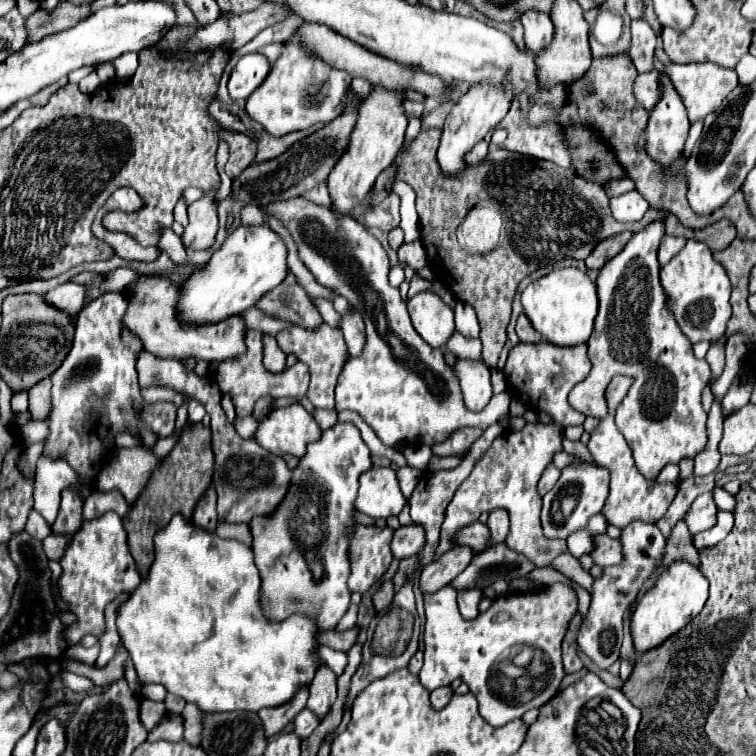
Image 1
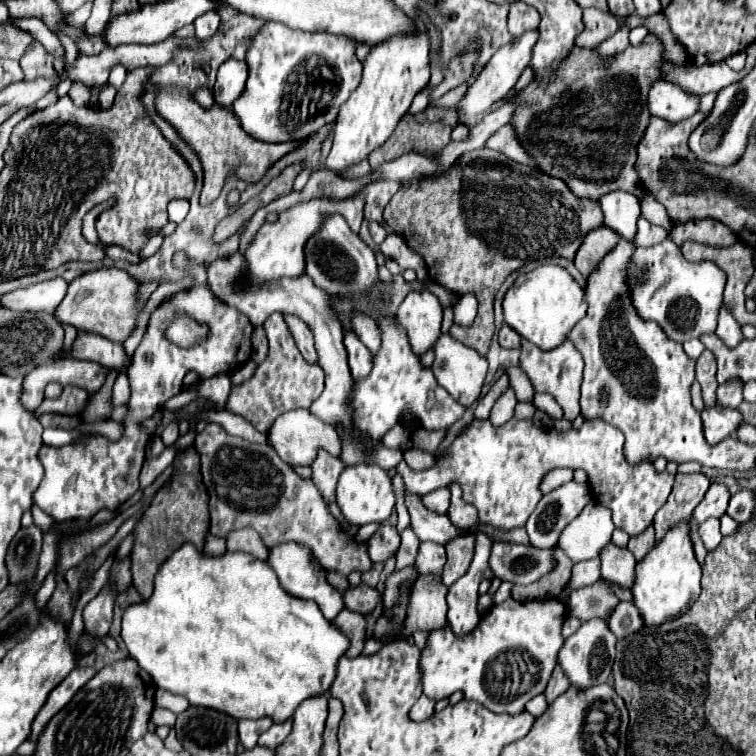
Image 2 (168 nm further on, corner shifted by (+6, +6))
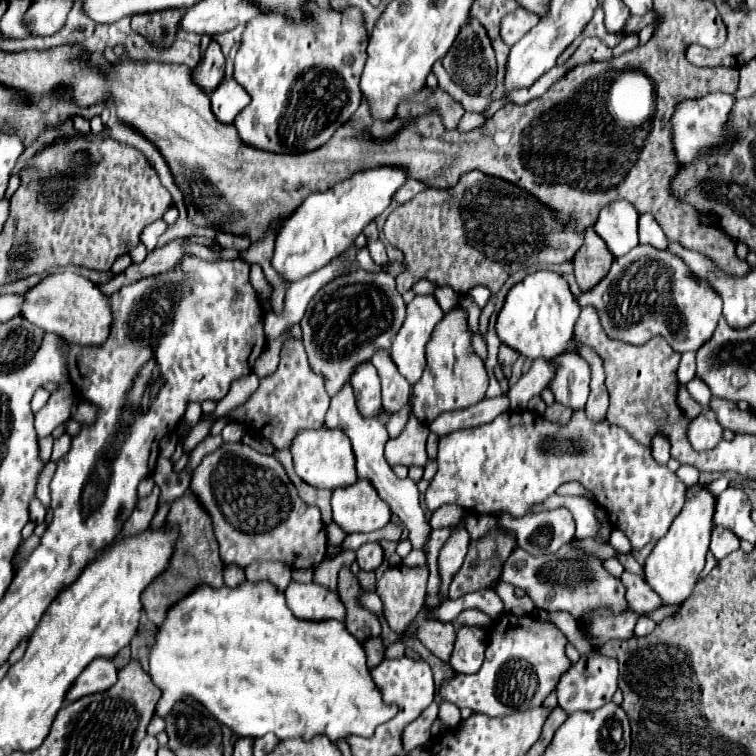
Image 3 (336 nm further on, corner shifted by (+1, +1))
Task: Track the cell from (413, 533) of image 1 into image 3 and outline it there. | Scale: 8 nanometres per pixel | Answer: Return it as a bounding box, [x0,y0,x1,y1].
[356,543,384,571]

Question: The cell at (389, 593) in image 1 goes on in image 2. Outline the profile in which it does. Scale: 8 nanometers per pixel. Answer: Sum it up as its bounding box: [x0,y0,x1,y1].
[345,584,381,614]

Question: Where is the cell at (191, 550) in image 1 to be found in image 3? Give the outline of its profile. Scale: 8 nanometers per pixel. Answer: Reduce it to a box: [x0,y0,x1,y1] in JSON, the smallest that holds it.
[148,579,398,741]

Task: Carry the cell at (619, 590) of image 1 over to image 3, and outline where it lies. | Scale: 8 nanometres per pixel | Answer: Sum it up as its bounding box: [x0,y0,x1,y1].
[556,649,618,713]

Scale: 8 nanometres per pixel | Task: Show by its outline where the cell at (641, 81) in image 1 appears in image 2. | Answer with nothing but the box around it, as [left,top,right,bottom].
[649,80,701,124]

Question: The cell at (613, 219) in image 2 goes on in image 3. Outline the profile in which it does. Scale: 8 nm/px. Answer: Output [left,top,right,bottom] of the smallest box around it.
[594,201,638,257]

